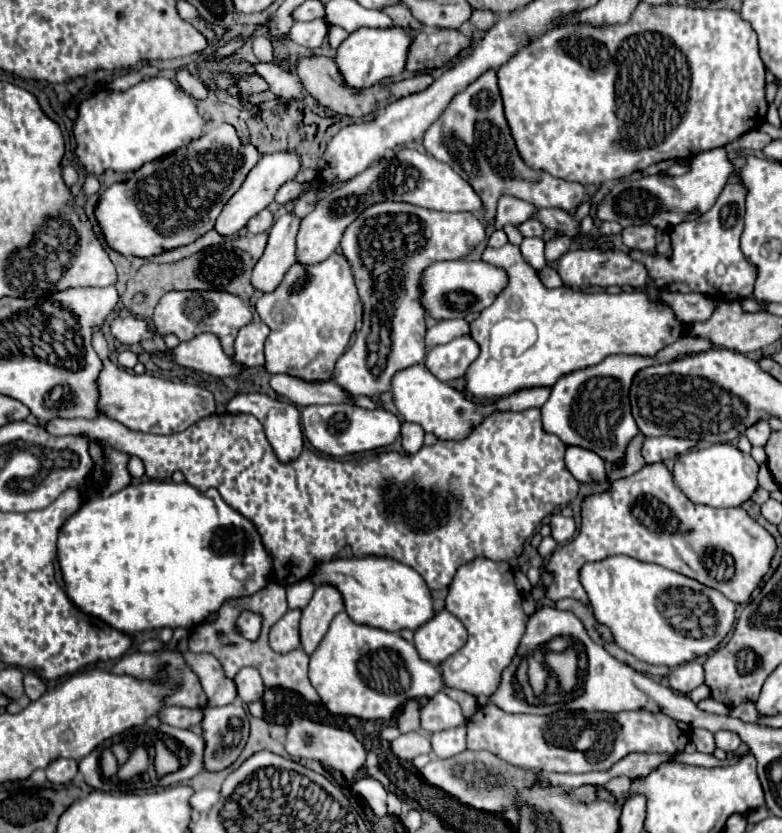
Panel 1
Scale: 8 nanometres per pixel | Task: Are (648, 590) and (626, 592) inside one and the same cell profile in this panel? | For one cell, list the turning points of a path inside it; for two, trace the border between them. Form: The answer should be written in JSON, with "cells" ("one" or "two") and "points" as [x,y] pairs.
{"cells":"one","points":[[637,590]]}

